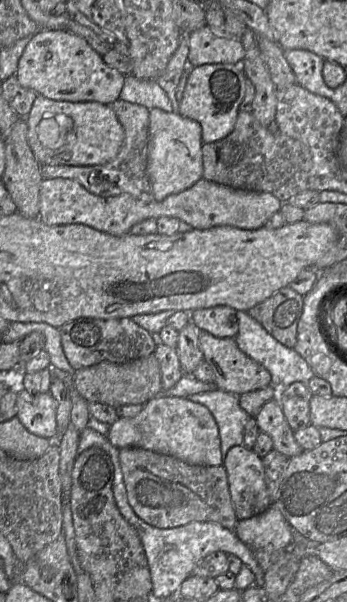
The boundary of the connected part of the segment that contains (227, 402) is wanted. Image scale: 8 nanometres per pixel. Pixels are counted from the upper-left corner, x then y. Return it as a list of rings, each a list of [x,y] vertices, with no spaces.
[[[216,388],[187,398],[206,406],[215,418],[223,461],[231,447],[243,443],[244,426],[249,415],[240,407],[239,396]]]

